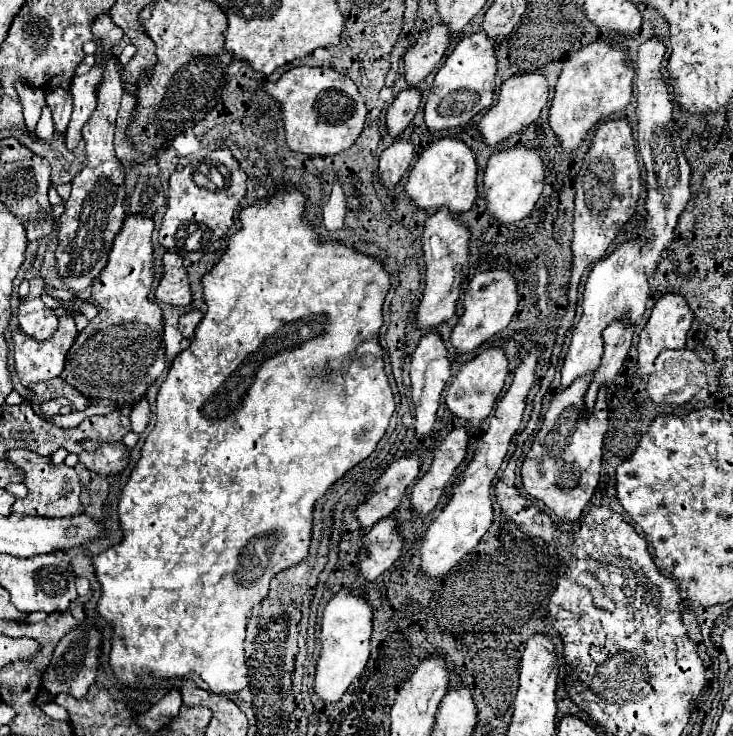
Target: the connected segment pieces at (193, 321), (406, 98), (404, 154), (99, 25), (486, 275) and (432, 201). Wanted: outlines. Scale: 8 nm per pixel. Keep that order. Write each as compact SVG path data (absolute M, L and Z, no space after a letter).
M188 311L188 313L184 313L184 315L180 317L178 329L180 329L180 333L182 333L182 343L180 343L182 349L186 349L186 347L192 343L192 339L194 339L194 329L196 329L196 325L198 325L200 319L202 319L202 313L200 313L200 311Z
M404 89L388 107L388 115L386 115L386 127L390 137L398 137L414 119L418 107L420 107L420 91L418 89Z
M398 139L394 145L390 145L380 155L380 163L378 163L378 175L380 175L382 187L392 189L402 179L402 175L408 171L412 157L414 157L414 147L410 141Z
M102 13L92 23L92 35L94 35L96 45L102 49L102 55L106 55L106 59L108 59L108 55L112 55L114 45L124 37L124 31L118 25L114 25L110 13L106 13L106 15Z
M494 269L474 275L474 279L468 283L464 291L464 303L462 303L464 313L460 315L450 335L450 345L454 347L454 351L456 353L476 351L484 341L506 329L516 311L516 305L518 305L518 293L516 293L516 279L512 273Z
M444 137L424 149L420 159L408 173L408 183L404 191L420 211L428 213L440 207L448 207L450 215L462 215L476 201L476 171L478 167L472 151L460 139Z

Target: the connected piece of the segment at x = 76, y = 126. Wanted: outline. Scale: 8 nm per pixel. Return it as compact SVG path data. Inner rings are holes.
M96 63L88 73L74 77L70 91L74 99L74 109L72 109L72 119L66 129L66 147L70 151L76 149L78 141L82 139L82 127L88 123L90 115L96 111L98 105L98 85L104 79L104 65Z

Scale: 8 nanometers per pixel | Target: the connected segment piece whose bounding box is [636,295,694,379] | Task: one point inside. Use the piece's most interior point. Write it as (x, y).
(666, 329)

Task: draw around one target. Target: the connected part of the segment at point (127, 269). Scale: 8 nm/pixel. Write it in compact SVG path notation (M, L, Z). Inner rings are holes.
M128 215L114 239L110 257L96 283L90 301L98 307L98 315L78 333L66 355L64 381L80 391L90 403L100 401L98 395L116 395L110 403L122 411L130 411L148 387L164 371L164 335L162 309L148 301L152 285L152 231L154 221L144 215Z

